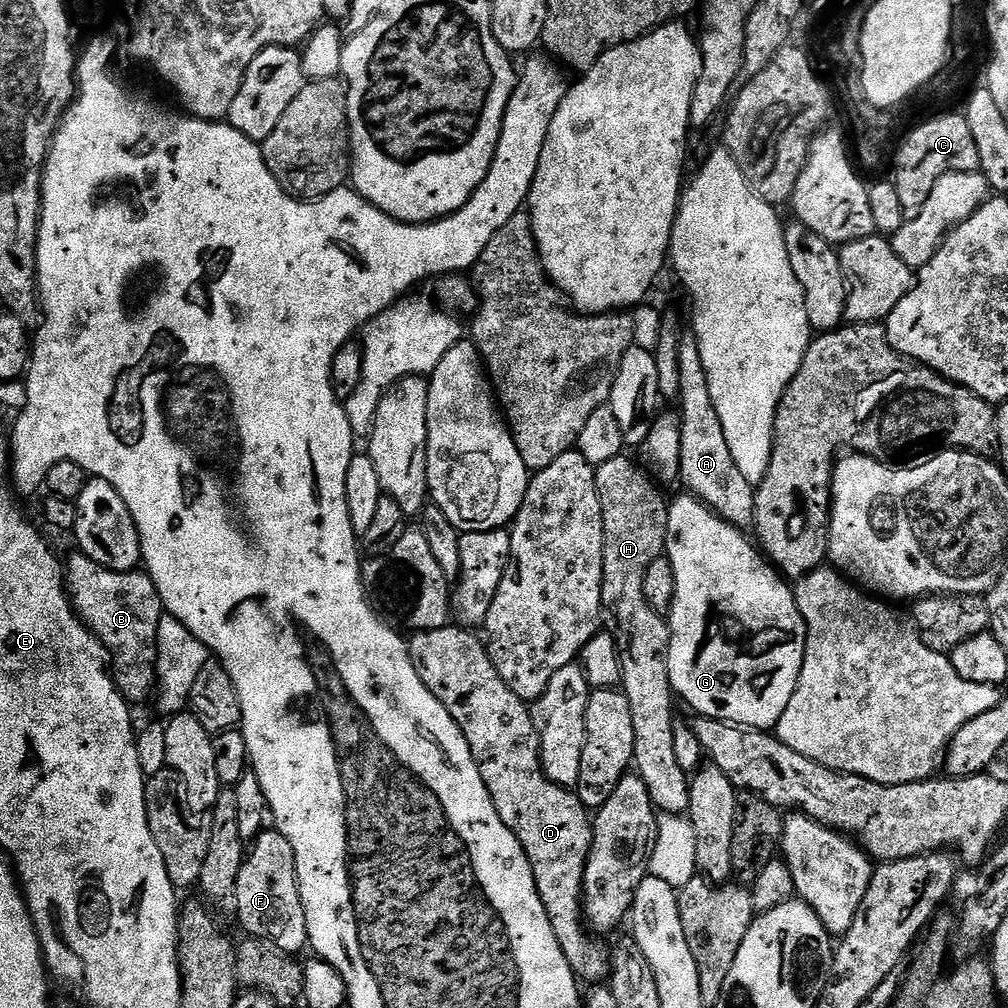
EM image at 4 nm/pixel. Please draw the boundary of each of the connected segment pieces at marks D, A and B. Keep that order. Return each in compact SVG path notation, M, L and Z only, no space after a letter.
M449 624L436 631L417 632L407 641L407 646L418 678L426 682L426 690L446 706L450 718L454 718L462 730L478 766L478 774L482 774L482 782L486 782L486 790L494 802L494 810L498 810L502 822L506 822L514 838L518 838L530 862L538 898L542 898L546 918L550 918L554 938L558 938L566 962L570 962L577 981L588 983L588 986L603 985L610 976L610 948L603 944L603 939L590 934L582 915L584 867L591 852L593 817L573 789L558 786L544 773L544 767L540 765L540 739L534 730L531 707L502 682L502 674L494 670L494 662L490 662L483 639L469 629Z
M688 334L680 341L678 350L678 386L680 398L678 415L682 434L682 454L680 455L680 480L687 491L696 496L707 508L712 509L733 527L748 530L755 525L754 502L756 490L746 482L734 466L726 434L718 410L714 410L714 398L710 398L710 382L706 382L706 369L702 367L702 354L698 354L695 336Z
M76 550L73 551L73 556L66 560L66 584L70 589L72 603L83 623L91 628L97 638L104 643L104 648L108 651L110 657L110 671L116 681L116 689L124 696L129 705L136 706L140 704L148 695L153 695L154 689L157 687L158 681L156 679L156 639L158 638L158 622L160 617L165 615L164 604L158 598L158 590L154 586L152 579L148 577L148 573L143 570L135 572L115 572L114 570L106 570L106 566L98 566L98 562L94 562L90 558L86 558L83 552Z

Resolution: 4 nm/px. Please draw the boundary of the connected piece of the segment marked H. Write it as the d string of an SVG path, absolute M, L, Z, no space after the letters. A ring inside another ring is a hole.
M621 454L610 458L610 462L602 462L595 465L596 469L596 485L598 486L598 494L602 502L602 530L604 537L602 538L602 613L603 627L612 635L614 642L618 646L618 654L620 655L620 683L619 687L626 694L626 702L630 702L630 718L634 718L634 761L635 771L639 778L645 783L646 790L652 799L653 808L661 813L669 816L679 816L687 813L688 803L690 802L690 794L688 786L690 783L689 773L682 770L682 766L678 766L678 758L674 758L674 746L672 739L674 738L674 713L672 713L672 700L674 701L674 693L672 683L670 682L670 666L668 665L668 647L670 646L670 630L668 629L668 621L661 613L656 612L650 606L650 602L646 602L646 594L642 590L642 582L646 578L646 570L650 570L650 562L654 562L660 556L665 555L664 543L666 542L666 526L668 525L668 506L669 501L664 500L664 496L659 492L657 481L653 480L635 459L632 460L628 454Z

